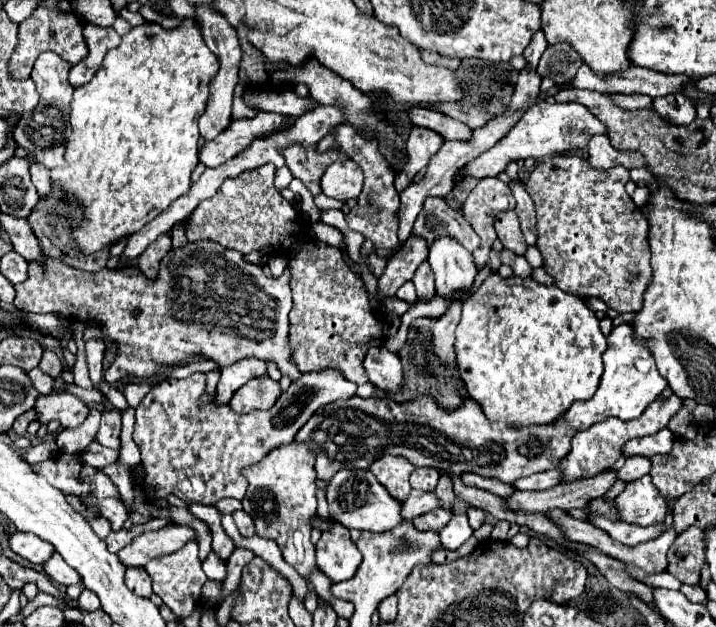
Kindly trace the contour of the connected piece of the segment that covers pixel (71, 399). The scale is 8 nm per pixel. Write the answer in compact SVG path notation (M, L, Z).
M72 393L40 395L34 409L38 411L40 423L50 423L52 419L58 419L66 429L82 425L90 413L90 407Z

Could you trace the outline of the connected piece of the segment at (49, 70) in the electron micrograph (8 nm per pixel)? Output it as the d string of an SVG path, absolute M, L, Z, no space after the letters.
M44 51L36 59L30 77L36 83L40 101L38 101L36 109L30 111L30 115L20 117L20 121L16 123L16 129L14 129L16 145L28 149L38 159L38 163L42 163L48 169L62 167L62 163L66 163L64 161L64 131L68 129L70 101L72 101L72 91L74 91L74 87L68 83L70 67L72 65L68 61L64 61L60 55L56 55L52 51Z

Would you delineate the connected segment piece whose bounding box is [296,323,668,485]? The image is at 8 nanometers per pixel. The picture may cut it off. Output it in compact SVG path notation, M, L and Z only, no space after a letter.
M628 323L612 329L602 359L604 371L596 395L588 401L574 403L566 415L550 427L514 429L506 423L492 423L482 415L482 409L478 409L474 399L466 399L456 411L444 411L424 395L402 405L386 399L386 407L380 399L350 397L320 407L298 431L296 441L306 441L306 445L318 453L318 479L324 481L330 481L336 471L346 467L346 461L348 467L368 469L370 463L382 455L398 455L406 457L416 467L442 467L454 475L472 471L512 485L516 479L558 467L570 451L570 439L578 431L586 431L608 417L620 421L638 419L668 387L666 379L658 375L650 351L634 341L634 329Z

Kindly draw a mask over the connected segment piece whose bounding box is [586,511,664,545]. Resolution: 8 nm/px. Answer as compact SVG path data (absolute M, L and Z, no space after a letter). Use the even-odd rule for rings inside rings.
M586 513L586 521L602 531L606 531L612 539L620 541L620 543L644 543L646 539L656 539L658 535L662 535L662 527L664 525L650 525L650 527L638 527L638 525L628 525L622 521L612 521L600 513Z

